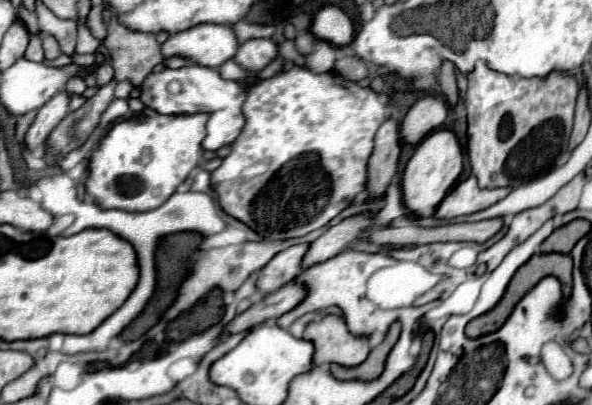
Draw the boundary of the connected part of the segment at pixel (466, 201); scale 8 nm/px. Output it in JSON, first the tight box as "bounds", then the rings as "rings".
{"bounds":[434,176,512,220],"rings":[[[470,176],[464,182],[456,184],[454,190],[440,202],[434,218],[438,220],[450,220],[456,216],[468,216],[474,212],[480,212],[494,202],[500,202],[504,196],[508,196],[512,188],[492,188],[482,190],[476,186],[476,178]]]}

